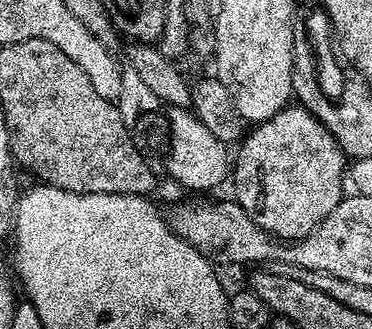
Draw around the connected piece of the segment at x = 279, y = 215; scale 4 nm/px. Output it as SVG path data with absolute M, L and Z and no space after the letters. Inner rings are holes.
M298 106L282 108L280 112L273 114L273 118L258 121L252 128L255 129L252 132L250 129L242 137L237 148L239 153L236 156L234 153L233 156L233 199L247 211L253 222L257 222L257 226L261 226L261 230L265 230L276 240L304 240L343 201L343 180L345 184L349 157L324 124L313 114L309 114L309 110Z

